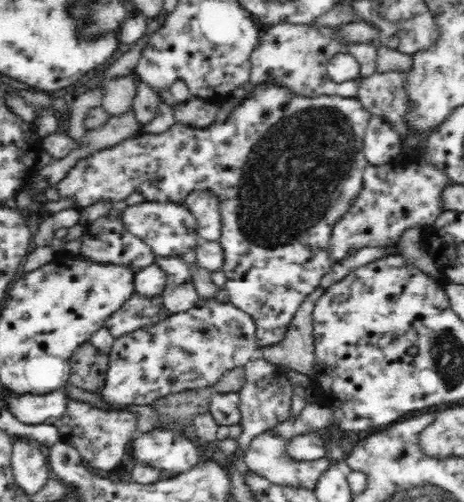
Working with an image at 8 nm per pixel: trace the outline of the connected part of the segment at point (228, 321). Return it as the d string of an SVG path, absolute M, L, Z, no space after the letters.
M200 299L191 309L115 338L108 353L106 383L95 394L111 407L121 408L150 405L169 394L212 386L224 372L256 358L255 325L248 313L230 302Z

